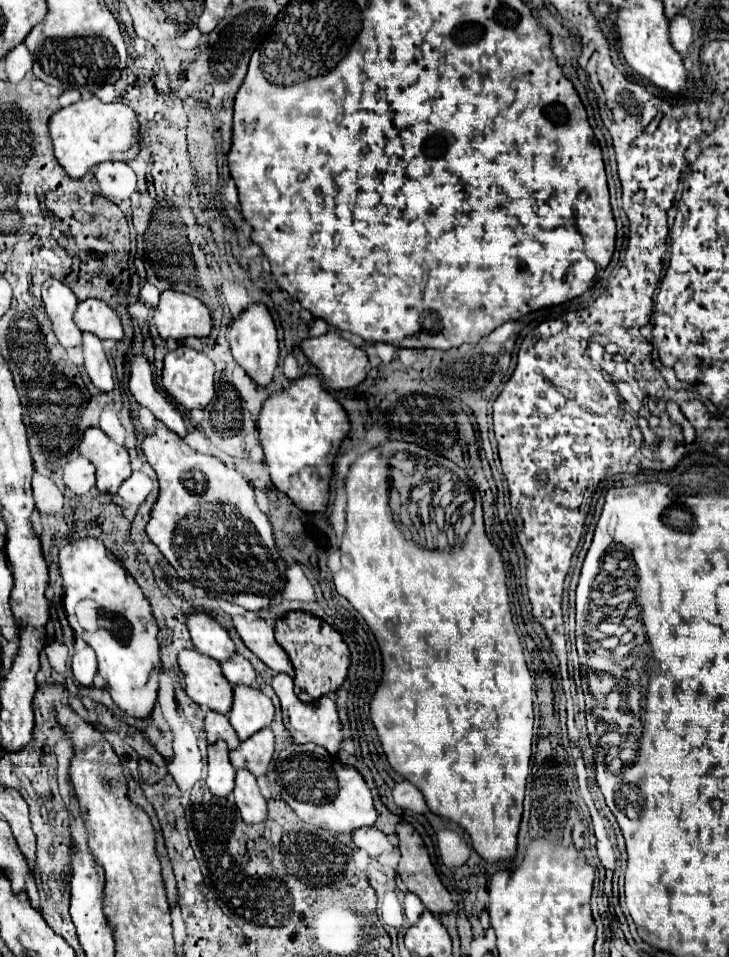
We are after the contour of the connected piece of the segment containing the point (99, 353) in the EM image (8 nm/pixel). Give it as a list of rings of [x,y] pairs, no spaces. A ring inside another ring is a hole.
[[[84,332],[82,350],[84,350],[84,368],[86,368],[92,384],[96,388],[100,388],[102,392],[110,392],[114,388],[114,378],[112,378],[112,368],[108,364],[100,338]]]

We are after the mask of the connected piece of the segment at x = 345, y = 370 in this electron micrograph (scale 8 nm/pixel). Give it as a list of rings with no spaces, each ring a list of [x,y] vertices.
[[[334,332],[302,340],[300,350],[320,370],[324,384],[332,390],[354,388],[366,378],[368,356]]]

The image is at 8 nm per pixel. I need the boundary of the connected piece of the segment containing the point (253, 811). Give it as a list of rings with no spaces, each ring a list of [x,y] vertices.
[[[238,770],[236,772],[236,786],[234,786],[234,800],[236,806],[248,824],[258,824],[266,820],[266,800],[262,798],[256,776],[248,770]]]

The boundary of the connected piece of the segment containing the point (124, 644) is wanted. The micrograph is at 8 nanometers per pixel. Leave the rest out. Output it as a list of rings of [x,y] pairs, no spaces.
[[[82,538],[76,540],[68,546],[64,546],[60,550],[60,574],[64,580],[64,608],[68,614],[68,622],[74,630],[76,636],[80,636],[88,646],[92,648],[82,648],[74,654],[72,658],[72,672],[76,676],[76,680],[82,686],[92,686],[92,680],[96,676],[96,672],[100,672],[100,676],[104,676],[106,680],[106,690],[110,692],[112,700],[116,702],[116,706],[132,716],[132,718],[140,718],[146,720],[152,716],[154,704],[156,704],[156,696],[158,696],[158,674],[160,674],[160,648],[158,648],[158,624],[156,618],[152,614],[152,608],[148,604],[148,600],[144,598],[142,590],[138,588],[136,580],[120,566],[120,562],[116,560],[116,556],[112,556],[104,544],[96,538]]]

